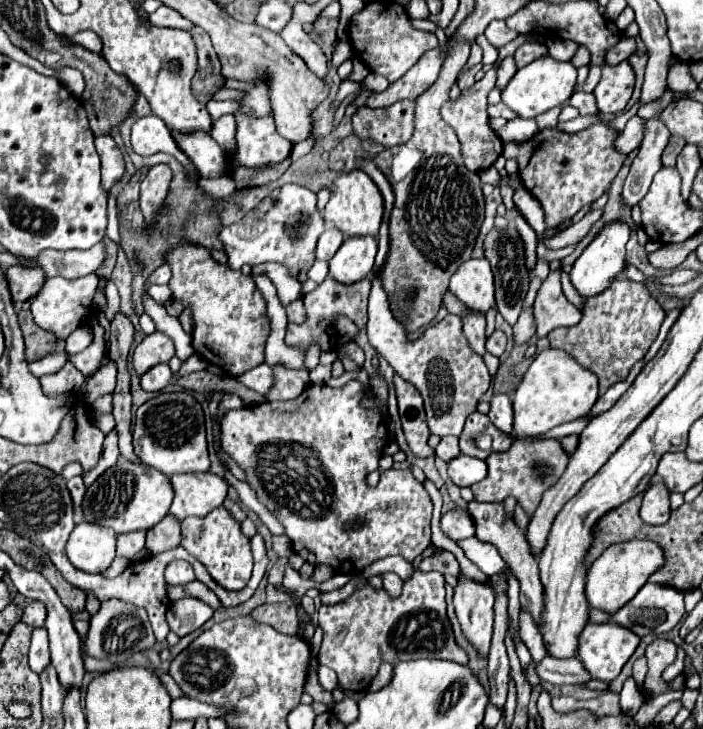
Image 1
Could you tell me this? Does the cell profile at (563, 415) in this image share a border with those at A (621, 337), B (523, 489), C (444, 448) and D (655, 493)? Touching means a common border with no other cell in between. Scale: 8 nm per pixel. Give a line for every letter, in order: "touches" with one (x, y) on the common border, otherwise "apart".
A: touches (579, 364)
B: touches (523, 438)
C: apart
D: apart

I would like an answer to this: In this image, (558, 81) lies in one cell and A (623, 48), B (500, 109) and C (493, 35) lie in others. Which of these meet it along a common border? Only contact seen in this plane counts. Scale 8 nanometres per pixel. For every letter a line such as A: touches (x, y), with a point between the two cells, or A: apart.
A: apart
B: touches (509, 108)
C: apart

